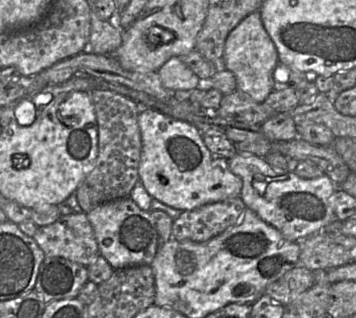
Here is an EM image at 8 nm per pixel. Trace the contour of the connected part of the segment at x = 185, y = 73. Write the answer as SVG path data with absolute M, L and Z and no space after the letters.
M171 57L157 73L163 87L170 92L195 89L200 80L180 57Z

